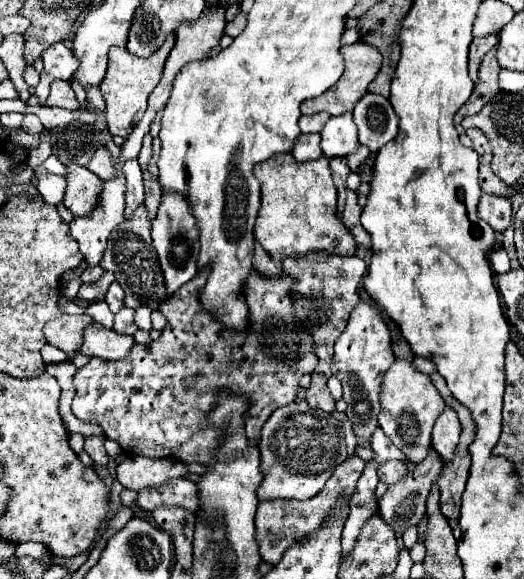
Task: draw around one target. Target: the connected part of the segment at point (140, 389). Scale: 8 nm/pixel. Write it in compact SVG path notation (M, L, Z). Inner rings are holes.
M208 271L198 273L192 281L182 285L178 293L170 295L162 301L160 311L166 317L168 325L162 329L160 339L150 341L148 345L134 343L130 353L120 361L104 361L104 359L90 359L84 367L76 369L72 383L76 389L72 401L72 413L86 423L96 423L102 427L104 437L116 441L124 453L128 455L144 455L152 459L162 457L176 457L186 463L214 463L214 449L218 447L218 431L202 427L206 413L216 403L216 395L220 387L228 387L232 393L246 395L252 401L246 419L246 435L250 443L258 443L258 435L266 419L282 405L288 405L296 397L296 387L300 385L300 377L304 373L312 373L316 365L312 337L300 329L292 313L290 291L292 279L280 275L278 279L264 279L254 271L248 277L244 287L244 295L248 299L250 309L250 325L246 335L236 335L226 331L220 321L216 321L210 313L206 313L198 301L198 291L206 283Z

